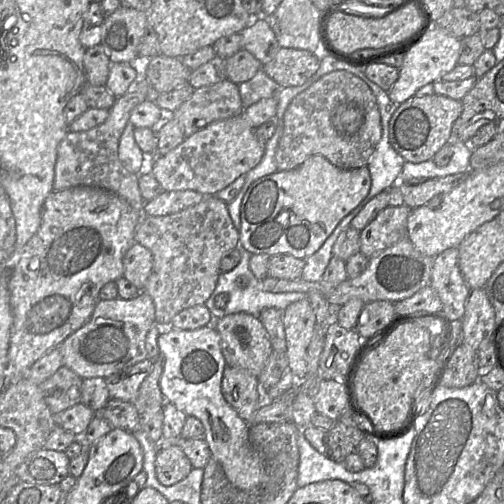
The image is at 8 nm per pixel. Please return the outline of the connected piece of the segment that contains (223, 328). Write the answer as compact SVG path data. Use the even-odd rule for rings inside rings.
M245 312L229 314L222 318L212 318L209 326L213 326L221 337L221 350L228 366L240 367L258 377L272 350L267 331L258 317Z

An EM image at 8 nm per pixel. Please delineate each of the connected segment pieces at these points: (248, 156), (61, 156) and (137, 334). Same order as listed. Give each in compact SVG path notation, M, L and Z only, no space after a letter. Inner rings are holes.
M243 112L215 121L186 137L164 156L156 156L151 173L165 191L192 190L205 196L215 196L261 161L265 143L258 141L254 129Z
M141 77L138 82L124 95L118 96L115 103L109 109L108 118L100 125L95 126L86 131L69 131L60 142L57 149L57 160L55 164L55 176L53 182L53 190L61 191L76 186L93 186L108 190L125 201L127 201L138 212L143 210L144 203L139 188L139 176L128 171L121 163L118 154L120 137L129 122L131 111L141 102L153 97L151 88L144 77Z
M140 292L129 300L119 297L99 300L88 321L57 347L63 358L63 366L82 379L105 379L123 371L147 359L146 336L155 324L154 303L146 292Z

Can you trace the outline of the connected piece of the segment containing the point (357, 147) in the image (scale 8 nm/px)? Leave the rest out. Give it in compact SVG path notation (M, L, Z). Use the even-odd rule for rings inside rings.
M334 70L316 80L292 99L282 118L282 135L275 153L277 171L289 171L313 155L321 155L341 169L367 166L369 158L382 138L381 117L376 97L360 78L345 71Z

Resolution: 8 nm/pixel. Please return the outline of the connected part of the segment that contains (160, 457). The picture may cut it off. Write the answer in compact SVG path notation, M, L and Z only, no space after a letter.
M171 446L157 451L156 478L163 486L170 486L181 481L192 469L192 464L181 448Z

